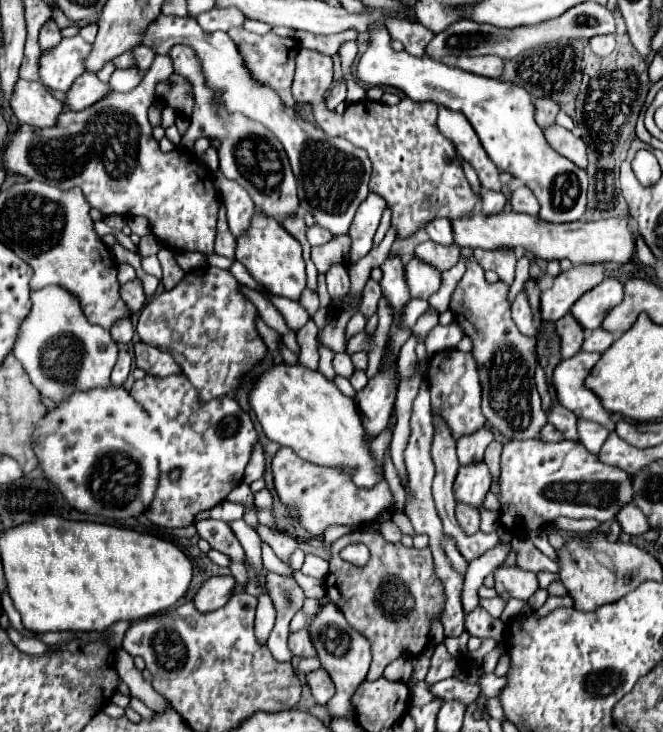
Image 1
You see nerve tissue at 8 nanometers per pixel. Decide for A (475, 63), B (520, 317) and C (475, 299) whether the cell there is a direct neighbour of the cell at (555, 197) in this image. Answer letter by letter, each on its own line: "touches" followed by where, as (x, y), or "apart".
A: touches (468, 70)
B: apart
C: apart

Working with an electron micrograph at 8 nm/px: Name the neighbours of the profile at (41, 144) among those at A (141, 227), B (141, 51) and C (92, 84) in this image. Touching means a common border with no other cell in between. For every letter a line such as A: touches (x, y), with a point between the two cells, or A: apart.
A: touches (144, 217)
B: touches (151, 64)
C: touches (88, 106)

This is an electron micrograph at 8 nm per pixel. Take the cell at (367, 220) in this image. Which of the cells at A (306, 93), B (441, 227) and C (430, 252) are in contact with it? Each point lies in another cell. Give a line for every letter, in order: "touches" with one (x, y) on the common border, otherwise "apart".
A: touches (380, 195)
B: apart
C: apart

